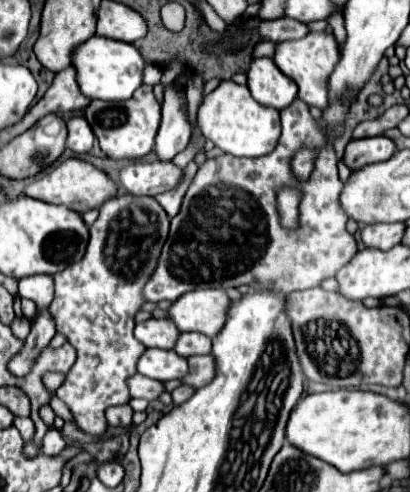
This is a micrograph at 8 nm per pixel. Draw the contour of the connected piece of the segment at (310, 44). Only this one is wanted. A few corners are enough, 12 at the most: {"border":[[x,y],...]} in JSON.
{"border":[[328,32],[276,44],[274,64],[308,106],[328,106],[326,78],[338,62]]}

